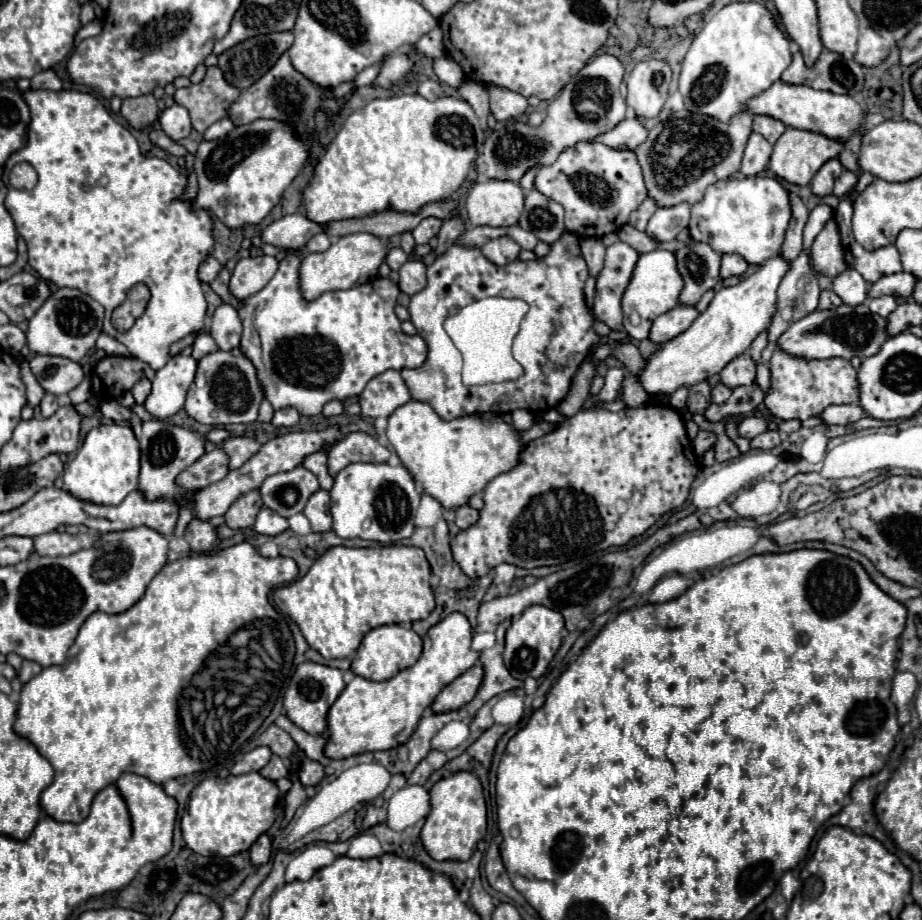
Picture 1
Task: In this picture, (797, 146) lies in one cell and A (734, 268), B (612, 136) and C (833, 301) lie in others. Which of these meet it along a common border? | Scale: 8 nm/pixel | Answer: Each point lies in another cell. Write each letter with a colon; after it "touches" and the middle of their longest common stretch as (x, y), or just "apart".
A: apart
B: apart
C: apart

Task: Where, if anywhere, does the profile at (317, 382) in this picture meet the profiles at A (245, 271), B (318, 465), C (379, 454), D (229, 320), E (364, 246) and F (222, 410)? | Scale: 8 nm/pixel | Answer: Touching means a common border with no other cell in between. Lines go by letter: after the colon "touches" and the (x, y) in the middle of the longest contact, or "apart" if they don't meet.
A: touches (265, 284)
B: apart
C: apart
D: touches (242, 327)
E: touches (325, 291)
F: touches (255, 369)

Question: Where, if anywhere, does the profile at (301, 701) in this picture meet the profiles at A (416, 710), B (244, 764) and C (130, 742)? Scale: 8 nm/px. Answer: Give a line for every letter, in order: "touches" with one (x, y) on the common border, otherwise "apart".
A: touches (331, 705)
B: apart
C: touches (289, 678)

